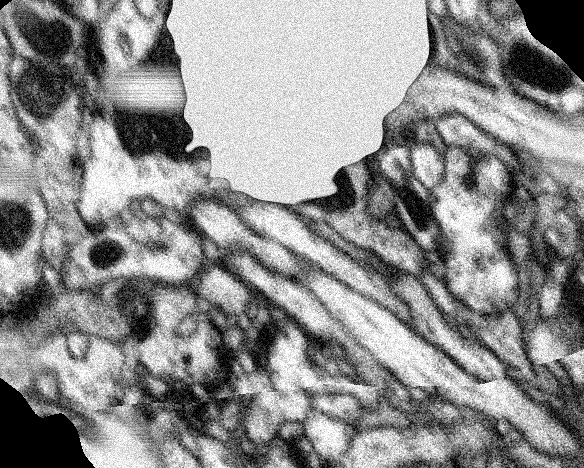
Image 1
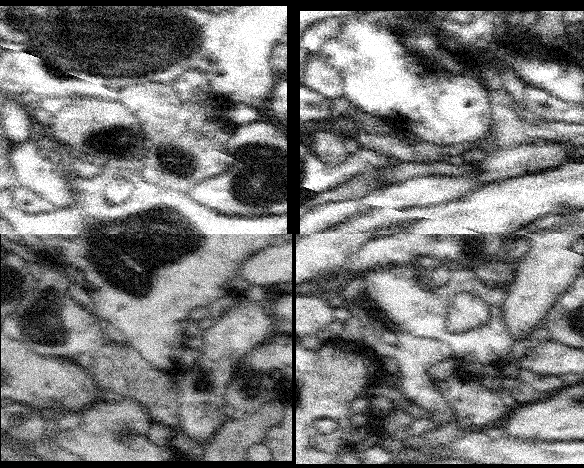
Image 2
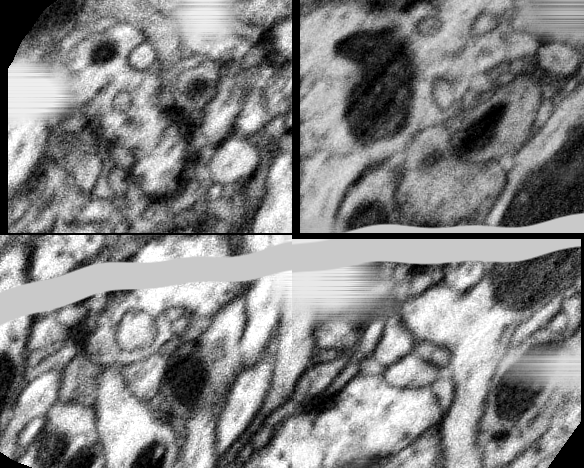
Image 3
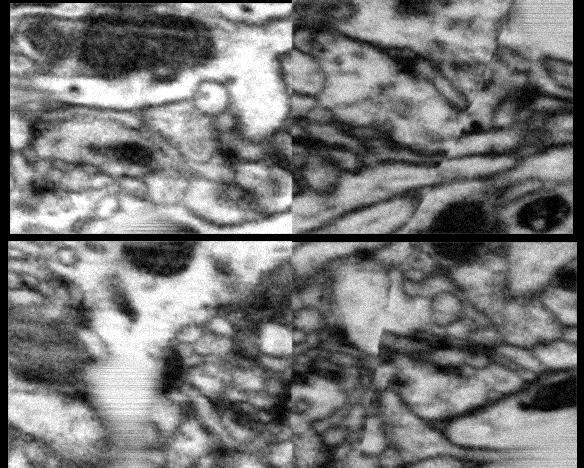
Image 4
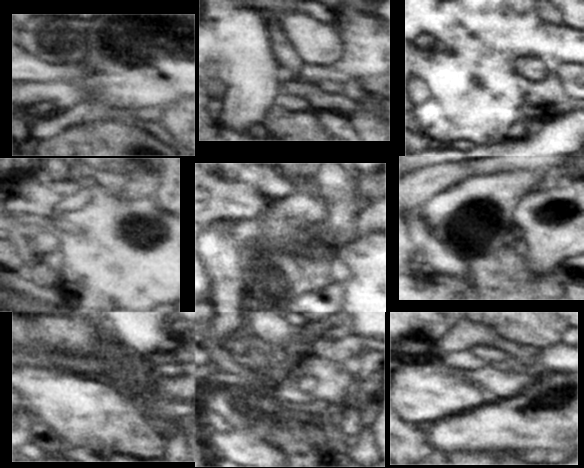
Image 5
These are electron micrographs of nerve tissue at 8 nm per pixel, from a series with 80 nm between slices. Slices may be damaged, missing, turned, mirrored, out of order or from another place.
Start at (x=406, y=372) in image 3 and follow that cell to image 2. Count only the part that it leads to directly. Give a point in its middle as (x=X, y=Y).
(x=320, y=76)

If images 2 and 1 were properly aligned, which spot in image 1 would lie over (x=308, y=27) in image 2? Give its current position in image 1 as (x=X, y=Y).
(x=457, y=117)

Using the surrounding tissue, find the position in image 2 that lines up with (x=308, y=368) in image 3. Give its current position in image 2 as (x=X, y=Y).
(x=375, y=157)

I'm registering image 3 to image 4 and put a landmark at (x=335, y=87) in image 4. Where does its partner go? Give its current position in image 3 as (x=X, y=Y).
(x=385, y=391)

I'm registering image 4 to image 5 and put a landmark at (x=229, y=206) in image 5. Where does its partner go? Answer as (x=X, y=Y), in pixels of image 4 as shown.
(x=238, y=215)

